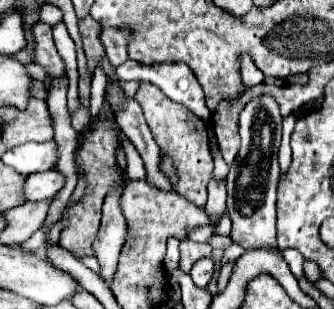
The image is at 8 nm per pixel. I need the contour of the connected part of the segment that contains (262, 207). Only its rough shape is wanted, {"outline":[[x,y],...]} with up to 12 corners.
{"outline":[[275,98],[239,114],[227,176],[231,238],[275,248],[281,114]]}

